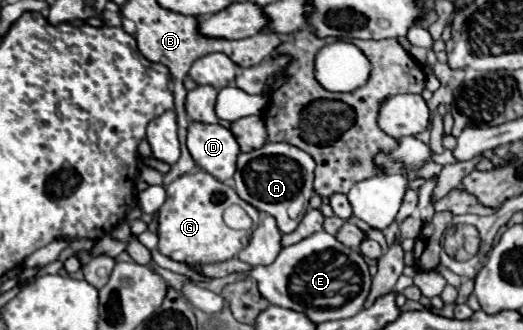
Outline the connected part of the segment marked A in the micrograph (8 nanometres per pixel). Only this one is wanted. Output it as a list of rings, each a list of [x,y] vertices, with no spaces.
[[[268,141],[264,147],[254,149],[252,153],[240,153],[238,169],[234,173],[234,189],[244,201],[254,205],[258,211],[272,215],[282,233],[292,233],[306,215],[310,197],[314,193],[314,167],[314,159],[302,149],[296,149],[294,145],[282,141]]]

